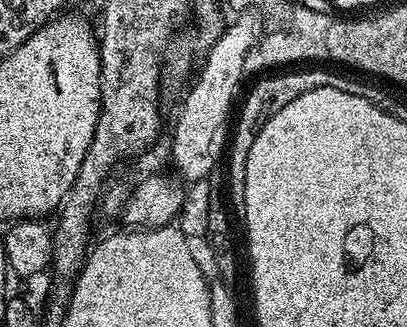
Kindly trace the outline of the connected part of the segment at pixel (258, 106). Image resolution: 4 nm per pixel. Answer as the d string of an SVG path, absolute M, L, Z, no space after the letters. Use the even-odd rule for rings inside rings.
M310 66L307 68L310 68L307 72L294 72L287 78L287 80L282 76L276 77L270 84L270 92L268 89L262 88L254 97L246 97L242 106L241 104L239 105L226 156L226 163L228 162L228 190L230 192L230 200L235 210L238 211L238 214L245 211L244 181L245 175L247 174L248 152L252 148L252 142L254 141L254 134L256 131L256 120L254 124L254 116L259 115L258 117L261 117L263 113L271 107L270 96L275 100L273 102L275 105L281 106L287 104L291 96L296 96L299 92L306 92L310 88L335 88L336 90L344 90L348 94L356 94L360 98L368 98L373 101L379 99L378 88L374 84L369 84L369 82L374 83L369 79L359 78L354 74L346 74L350 76L341 76L338 72L325 72L325 70L322 69L325 67L322 66ZM357 78L362 80L357 80Z

